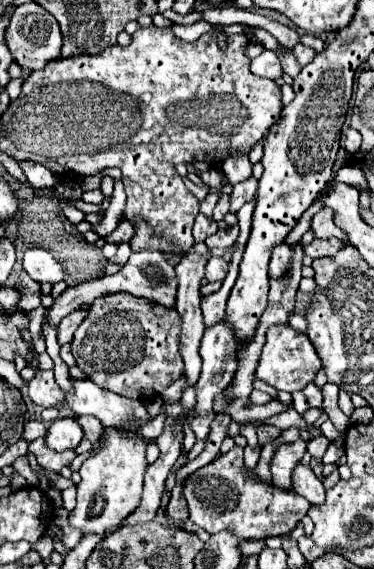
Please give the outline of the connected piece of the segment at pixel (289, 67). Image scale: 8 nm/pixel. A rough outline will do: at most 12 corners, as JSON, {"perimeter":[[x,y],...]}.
{"perimeter":[[292,52],[279,56],[283,71],[295,78],[302,66]]}

